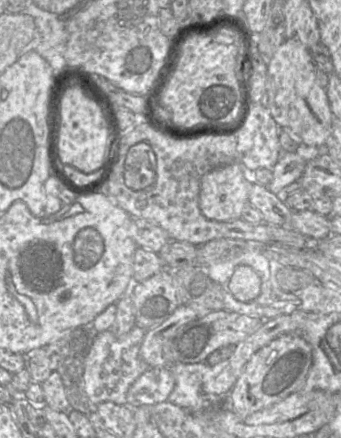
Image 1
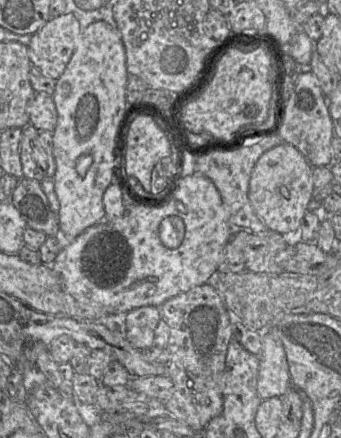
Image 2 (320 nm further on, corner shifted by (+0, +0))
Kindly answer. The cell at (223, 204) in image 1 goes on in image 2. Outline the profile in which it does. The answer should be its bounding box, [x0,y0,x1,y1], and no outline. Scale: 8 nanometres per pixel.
[249,143,313,234]

